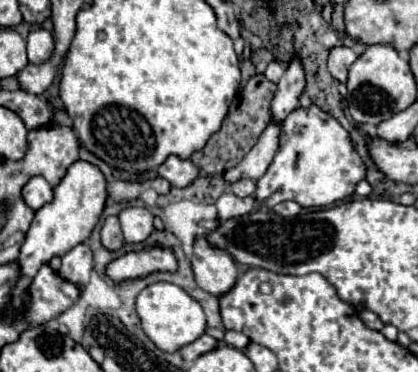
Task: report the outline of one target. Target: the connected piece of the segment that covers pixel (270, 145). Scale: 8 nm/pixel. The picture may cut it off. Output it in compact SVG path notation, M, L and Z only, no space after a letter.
M271 122L263 130L257 144L249 150L249 154L245 154L245 158L233 170L227 170L223 174L225 182L231 184L231 182L237 182L241 178L251 178L251 180L261 178L265 174L265 170L269 168L273 156L279 150L281 130L283 130L283 122Z

